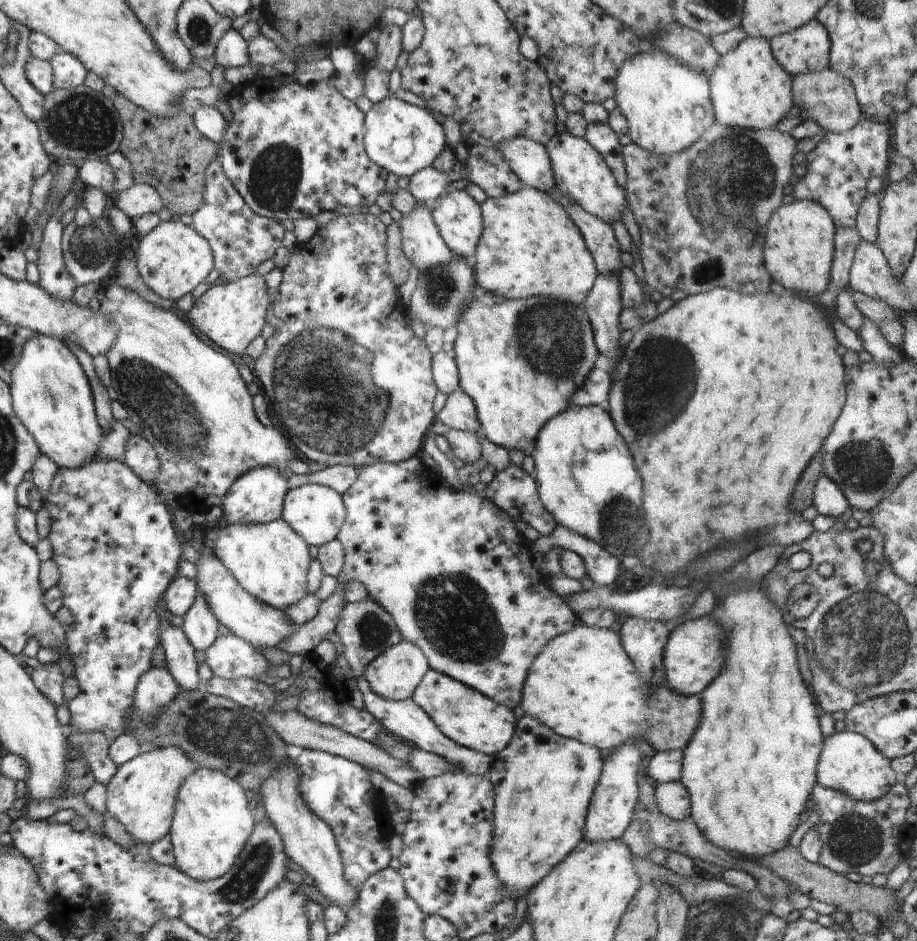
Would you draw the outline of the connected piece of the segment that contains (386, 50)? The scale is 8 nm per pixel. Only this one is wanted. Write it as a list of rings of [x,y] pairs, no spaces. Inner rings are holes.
[[[383,25],[380,26],[380,32],[373,65],[390,74],[396,69],[397,58],[402,52],[402,31],[398,25]]]

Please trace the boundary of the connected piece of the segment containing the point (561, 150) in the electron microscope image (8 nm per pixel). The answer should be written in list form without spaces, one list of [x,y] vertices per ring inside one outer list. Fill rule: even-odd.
[[[568,131],[557,132],[556,136],[545,144],[545,147],[552,163],[554,182],[558,193],[569,197],[572,202],[586,209],[586,212],[597,216],[609,225],[621,221],[620,216],[622,216],[627,203],[625,189],[618,186],[612,171],[602,156],[585,138],[575,137]]]

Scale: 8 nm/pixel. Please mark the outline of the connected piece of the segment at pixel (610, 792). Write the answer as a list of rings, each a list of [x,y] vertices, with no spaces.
[[[632,739],[611,752],[605,753],[601,775],[586,815],[583,839],[586,841],[610,841],[623,837],[630,825],[633,812],[640,803],[636,776],[638,776],[638,766],[640,766],[641,760],[638,746]]]

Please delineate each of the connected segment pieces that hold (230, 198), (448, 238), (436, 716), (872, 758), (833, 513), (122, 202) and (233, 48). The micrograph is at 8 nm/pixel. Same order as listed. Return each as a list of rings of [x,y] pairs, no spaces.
[[[218,156],[210,162],[205,170],[203,203],[192,215],[192,226],[211,246],[214,257],[214,268],[219,272],[221,281],[235,281],[256,273],[258,265],[264,260],[272,259],[276,250],[282,245],[285,228],[278,221],[256,214],[246,201],[238,194],[231,180],[224,174]]]
[[[464,189],[452,190],[447,194],[440,195],[430,205],[431,215],[443,241],[456,257],[461,257],[471,263],[476,254],[477,244],[483,233],[483,218],[481,205],[476,203]]]
[[[428,669],[412,698],[434,724],[460,746],[490,756],[498,754],[514,736],[517,723],[513,709],[480,694],[473,688],[454,680],[445,674]]]
[[[844,730],[824,737],[823,749],[817,762],[817,783],[846,793],[857,801],[882,798],[896,783],[896,773],[887,759],[865,736]]]
[[[824,474],[819,476],[813,495],[813,505],[818,515],[826,515],[836,520],[848,510],[849,502],[844,493]]]
[[[134,183],[131,188],[116,192],[113,204],[132,221],[148,213],[158,214],[163,207],[158,191],[144,183]]]
[[[233,28],[228,29],[218,41],[214,56],[224,68],[244,66],[251,63],[247,42]]]

